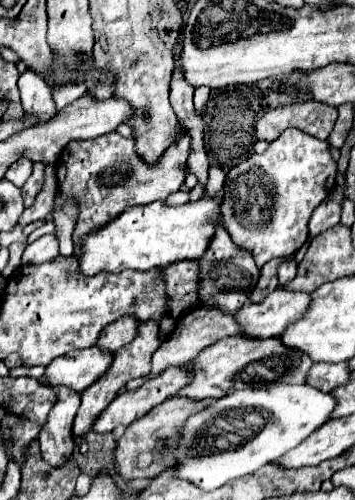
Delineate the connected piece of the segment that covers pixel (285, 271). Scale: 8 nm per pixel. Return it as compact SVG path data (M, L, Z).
M285 261L285 263L281 263L281 265L279 265L279 285L289 283L289 281L295 277L295 271L297 271L295 261Z

